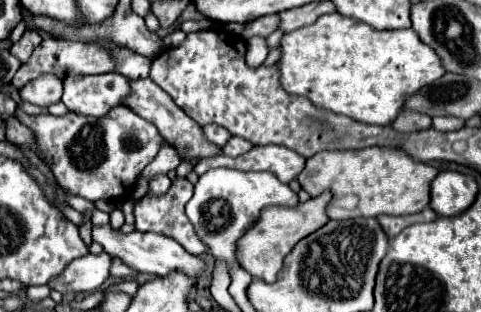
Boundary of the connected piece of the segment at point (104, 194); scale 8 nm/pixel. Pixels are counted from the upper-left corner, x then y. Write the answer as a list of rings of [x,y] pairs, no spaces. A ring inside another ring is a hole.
[[[120,105],[102,119],[90,119],[76,113],[54,117],[42,115],[18,115],[20,123],[26,125],[36,139],[36,155],[52,169],[58,185],[72,195],[88,201],[110,201],[122,203],[132,193],[142,169],[152,163],[160,151],[164,139],[158,135],[154,123],[142,119],[130,107]]]

